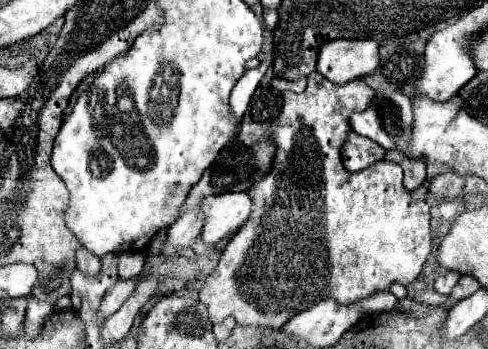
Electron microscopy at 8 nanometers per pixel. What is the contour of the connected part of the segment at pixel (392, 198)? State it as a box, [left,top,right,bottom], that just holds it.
[200,71,430,329]

